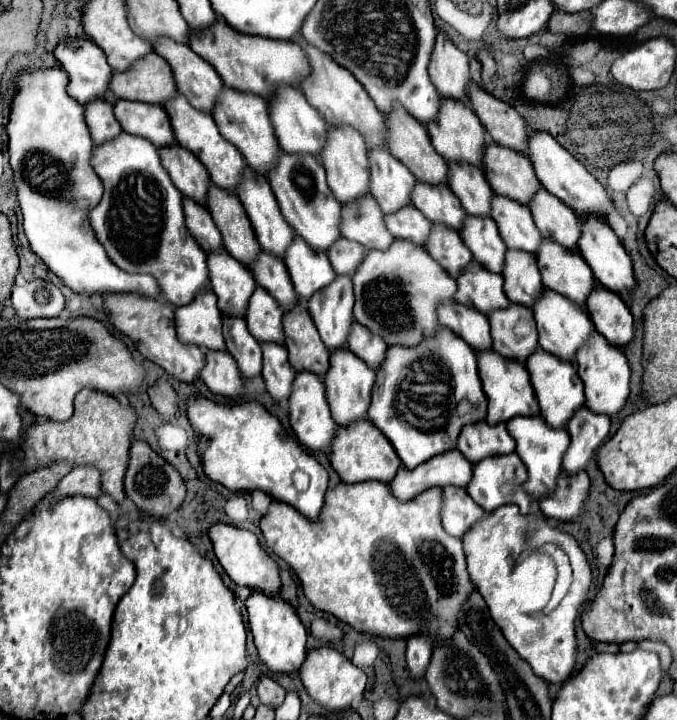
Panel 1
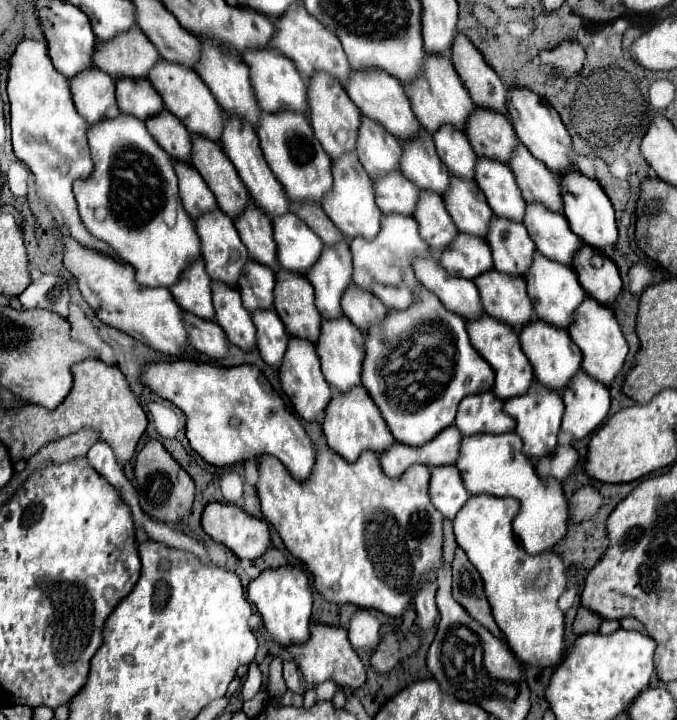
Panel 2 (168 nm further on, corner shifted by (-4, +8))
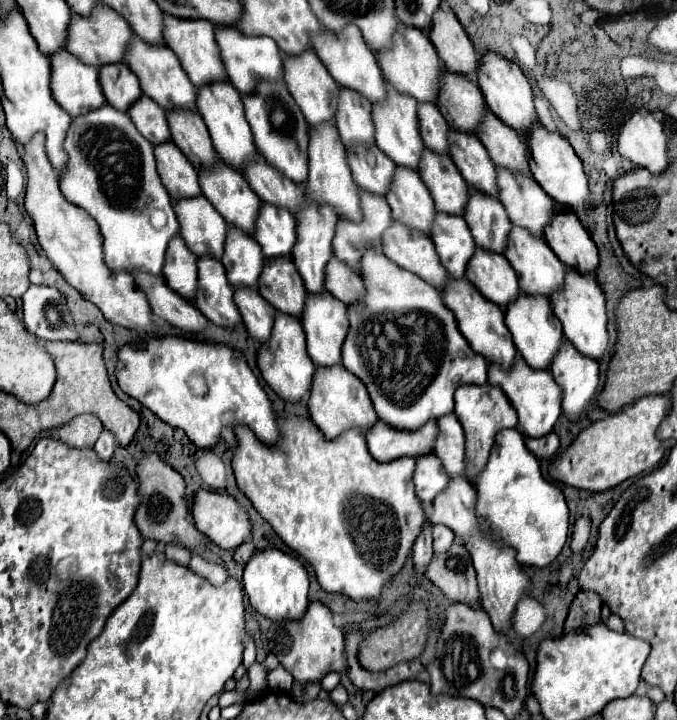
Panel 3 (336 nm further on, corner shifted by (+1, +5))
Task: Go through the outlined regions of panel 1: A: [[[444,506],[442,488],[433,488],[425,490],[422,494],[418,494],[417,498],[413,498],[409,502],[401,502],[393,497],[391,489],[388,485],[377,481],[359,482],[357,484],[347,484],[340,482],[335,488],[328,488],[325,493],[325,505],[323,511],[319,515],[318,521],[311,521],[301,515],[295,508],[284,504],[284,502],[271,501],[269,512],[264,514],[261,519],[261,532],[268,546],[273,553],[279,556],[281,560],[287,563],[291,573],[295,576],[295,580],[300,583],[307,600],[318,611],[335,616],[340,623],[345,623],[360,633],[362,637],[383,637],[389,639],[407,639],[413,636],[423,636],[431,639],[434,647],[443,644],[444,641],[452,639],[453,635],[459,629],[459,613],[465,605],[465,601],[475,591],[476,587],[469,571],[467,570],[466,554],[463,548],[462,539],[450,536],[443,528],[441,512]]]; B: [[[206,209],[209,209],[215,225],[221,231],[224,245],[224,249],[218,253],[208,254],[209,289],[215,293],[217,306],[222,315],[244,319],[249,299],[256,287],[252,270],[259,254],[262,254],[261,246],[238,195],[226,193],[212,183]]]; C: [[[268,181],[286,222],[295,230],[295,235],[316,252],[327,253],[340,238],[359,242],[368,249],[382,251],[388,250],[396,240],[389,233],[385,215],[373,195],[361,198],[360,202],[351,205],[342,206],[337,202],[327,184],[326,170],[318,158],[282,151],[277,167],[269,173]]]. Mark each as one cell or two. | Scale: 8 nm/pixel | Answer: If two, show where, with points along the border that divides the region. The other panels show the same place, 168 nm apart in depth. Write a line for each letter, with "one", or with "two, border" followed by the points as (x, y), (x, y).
A: one
B: two, border (223, 249), (237, 260), (251, 271)
C: two, border (342, 206), (339, 225), (342, 237)

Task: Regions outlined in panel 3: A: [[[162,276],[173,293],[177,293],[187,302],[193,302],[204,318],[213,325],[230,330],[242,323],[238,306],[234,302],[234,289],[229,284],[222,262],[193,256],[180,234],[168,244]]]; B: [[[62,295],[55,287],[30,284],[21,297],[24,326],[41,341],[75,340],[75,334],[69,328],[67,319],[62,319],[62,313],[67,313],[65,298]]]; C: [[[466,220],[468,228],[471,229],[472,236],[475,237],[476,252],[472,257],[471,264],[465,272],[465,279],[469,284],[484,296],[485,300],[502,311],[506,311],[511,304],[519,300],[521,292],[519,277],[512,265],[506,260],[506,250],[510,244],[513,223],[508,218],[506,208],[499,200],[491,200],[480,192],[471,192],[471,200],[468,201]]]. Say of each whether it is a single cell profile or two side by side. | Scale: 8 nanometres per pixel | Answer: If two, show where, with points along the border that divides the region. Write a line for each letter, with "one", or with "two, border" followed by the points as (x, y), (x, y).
A: two, border (198, 259), (196, 264), (197, 290), (193, 302)
B: one
C: two, border (477, 247), (480, 246), (485, 251), (491, 251), (494, 254), (505, 255)

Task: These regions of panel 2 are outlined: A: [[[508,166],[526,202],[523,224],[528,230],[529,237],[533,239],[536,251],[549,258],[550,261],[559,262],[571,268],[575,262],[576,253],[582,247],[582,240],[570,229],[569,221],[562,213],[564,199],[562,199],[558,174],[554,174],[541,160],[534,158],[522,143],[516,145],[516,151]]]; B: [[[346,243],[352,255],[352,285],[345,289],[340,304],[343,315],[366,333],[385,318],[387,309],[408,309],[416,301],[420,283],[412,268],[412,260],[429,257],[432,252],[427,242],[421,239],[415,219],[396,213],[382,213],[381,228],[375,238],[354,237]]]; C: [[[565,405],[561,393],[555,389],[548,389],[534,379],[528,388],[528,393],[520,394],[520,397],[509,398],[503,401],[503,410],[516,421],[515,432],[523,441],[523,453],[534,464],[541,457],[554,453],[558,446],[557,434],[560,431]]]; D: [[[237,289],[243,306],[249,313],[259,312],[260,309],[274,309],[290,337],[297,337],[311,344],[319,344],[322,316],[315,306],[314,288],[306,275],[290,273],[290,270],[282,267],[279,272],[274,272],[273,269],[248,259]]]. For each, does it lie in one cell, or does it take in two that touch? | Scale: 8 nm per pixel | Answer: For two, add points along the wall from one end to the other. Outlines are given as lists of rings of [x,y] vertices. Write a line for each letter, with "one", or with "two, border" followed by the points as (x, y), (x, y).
A: two, border (526, 203), (543, 204), (548, 209), (561, 213)
B: two, border (352, 283), (354, 282), (371, 292), (386, 309)
C: one
D: two, border (275, 272), (272, 292), (274, 308)

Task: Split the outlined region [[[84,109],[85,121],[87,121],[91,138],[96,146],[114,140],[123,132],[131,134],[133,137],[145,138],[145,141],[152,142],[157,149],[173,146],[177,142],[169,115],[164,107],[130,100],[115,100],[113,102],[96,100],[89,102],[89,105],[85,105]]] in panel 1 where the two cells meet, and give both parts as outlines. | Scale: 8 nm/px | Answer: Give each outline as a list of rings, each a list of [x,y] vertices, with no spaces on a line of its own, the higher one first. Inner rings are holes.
[[[96,100],[89,102],[84,109],[85,121],[96,146],[110,142],[124,132],[115,118],[112,101]]]
[[[115,100],[113,103],[115,118],[126,134],[145,138],[157,149],[176,144],[177,139],[164,107],[130,100]]]

